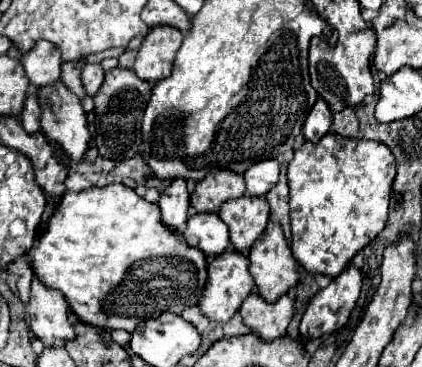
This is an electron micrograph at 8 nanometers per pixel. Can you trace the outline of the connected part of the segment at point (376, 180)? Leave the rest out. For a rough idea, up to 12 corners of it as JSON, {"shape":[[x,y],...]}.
{"shape":[[319,98],[291,188],[293,256],[335,278],[385,228],[395,158],[327,134]]}

